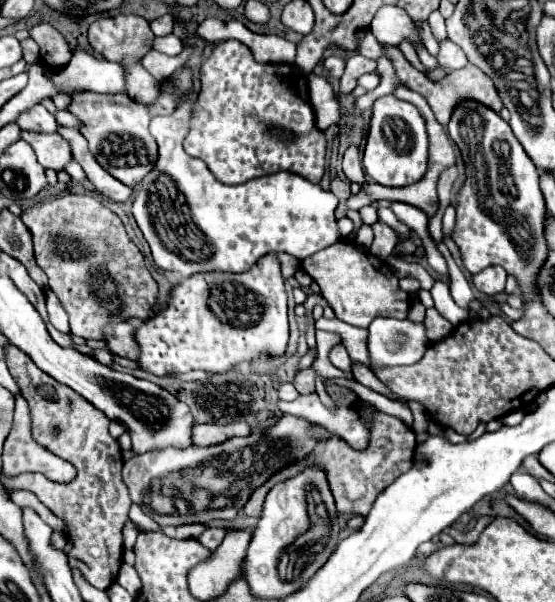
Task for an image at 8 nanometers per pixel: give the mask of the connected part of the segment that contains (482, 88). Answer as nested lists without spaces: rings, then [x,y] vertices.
[[[369,29],[357,31],[355,37],[357,37],[357,49],[355,49],[355,51],[357,51],[359,55],[367,57],[367,59],[373,59],[373,61],[379,61],[381,57],[387,57],[387,59],[393,63],[395,75],[399,77],[399,81],[403,81],[403,85],[405,85],[407,89],[417,91],[419,95],[423,95],[423,97],[427,99],[429,107],[433,109],[437,121],[439,121],[443,127],[447,125],[447,121],[449,121],[449,117],[451,117],[451,109],[455,107],[455,101],[461,101],[463,97],[471,97],[471,99],[475,99],[475,101],[485,103],[487,107],[491,107],[491,109],[495,109],[495,111],[501,111],[501,101],[499,101],[497,89],[495,89],[493,81],[491,81],[479,67],[475,67],[475,65],[469,63],[467,67],[449,73],[451,77],[447,77],[445,81],[433,83],[433,81],[429,81],[421,71],[417,71],[417,69],[403,57],[403,53],[401,53],[401,49],[399,49],[397,45],[379,45],[379,41],[373,37],[373,33],[371,33]]]

